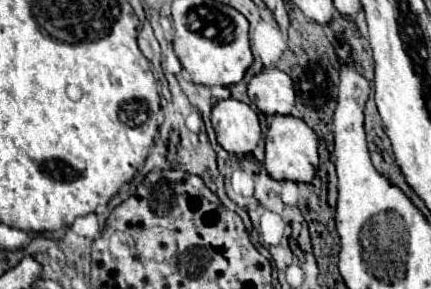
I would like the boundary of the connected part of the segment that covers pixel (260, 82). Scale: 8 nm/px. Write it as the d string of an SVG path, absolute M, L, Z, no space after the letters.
M265 67L255 73L249 81L247 93L263 113L291 113L295 107L293 81L277 67Z

